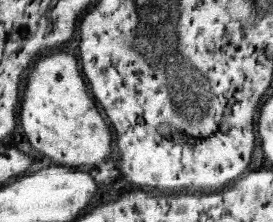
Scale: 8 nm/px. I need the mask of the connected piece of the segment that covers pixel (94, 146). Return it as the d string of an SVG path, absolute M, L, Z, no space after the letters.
M58 52L40 58L40 62L28 72L28 84L20 106L20 120L30 144L48 158L64 166L106 162L110 158L112 132L100 116L96 102L86 92L86 82L74 56Z

